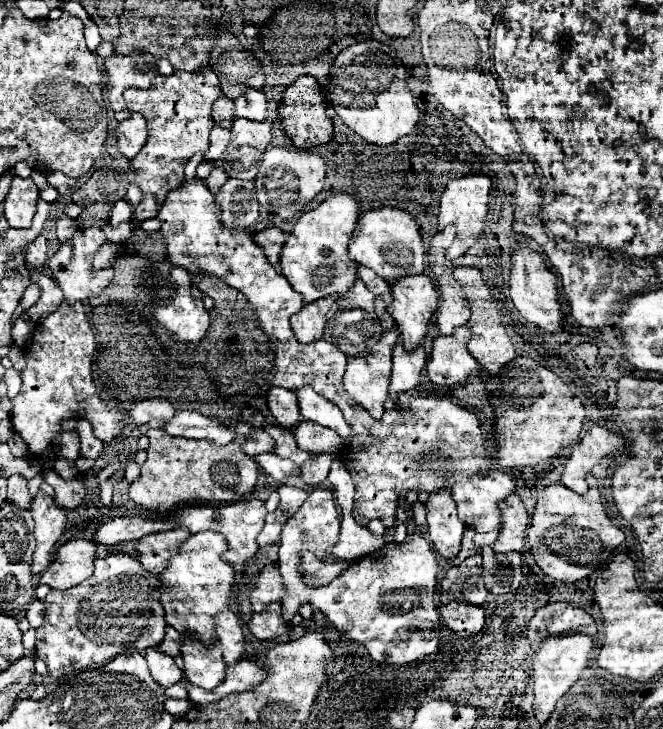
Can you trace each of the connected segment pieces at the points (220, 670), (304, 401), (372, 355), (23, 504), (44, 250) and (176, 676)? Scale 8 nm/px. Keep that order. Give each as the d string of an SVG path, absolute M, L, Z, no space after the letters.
M184 636L184 646L182 646L182 658L184 658L184 672L186 678L204 688L204 690L214 690L220 686L226 678L226 660L220 652L218 646L204 646L198 640L192 640L190 636Z
M310 386L296 390L296 396L298 396L298 404L300 404L300 414L304 420L318 420L318 424L328 426L334 432L338 432L344 442L352 440L354 430L346 424L340 408L336 404L332 404L330 400L316 394Z
M398 328L388 330L370 352L358 356L358 358L348 358L348 368L344 374L344 388L346 392L370 412L374 420L380 420L384 414L384 402L388 398L388 384L390 384L390 372L392 372L392 350L400 342L400 332Z
M12 474L12 476L10 476L8 500L12 500L14 504L18 504L20 508L30 508L32 496L30 496L30 492L28 492L28 482L26 482L24 476L20 476L20 474Z
M38 236L28 248L26 248L26 262L32 266L32 268L42 268L48 260L48 246L46 246L46 238L44 236Z
M150 648L150 650L146 650L146 660L148 660L148 668L150 668L152 678L160 686L168 688L168 686L176 684L178 680L182 680L182 670L176 666L172 656L158 652L156 648Z

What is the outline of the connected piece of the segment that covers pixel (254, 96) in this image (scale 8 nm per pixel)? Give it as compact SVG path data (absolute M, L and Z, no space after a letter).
M246 90L240 98L234 100L236 104L236 116L246 118L246 120L256 120L262 122L268 110L268 98L262 90Z

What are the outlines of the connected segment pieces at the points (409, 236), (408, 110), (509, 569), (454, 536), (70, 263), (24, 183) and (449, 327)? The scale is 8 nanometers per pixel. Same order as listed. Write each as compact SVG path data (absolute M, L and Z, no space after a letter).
M376 208L366 210L360 216L358 228L350 238L350 258L362 266L372 268L386 282L394 282L404 276L424 274L424 244L414 218L398 208Z
M348 64L346 70L342 68L342 76L346 76L346 80L334 80L334 92L330 94L332 102L340 106L332 106L332 108L366 142L376 146L390 146L398 138L414 130L416 122L420 120L420 108L414 102L414 94L406 86L406 76L408 76L406 66L370 68L370 72L378 72L378 88L374 88L374 92L362 92L362 84L358 84L358 88L350 88L350 76L362 76L362 68L358 68L358 64Z
M490 546L482 550L482 578L492 594L514 592L524 578L524 558L518 552L496 554Z
M448 490L430 494L426 510L428 510L428 536L434 542L434 548L444 558L456 558L460 552L464 524L456 516L456 504L452 500L452 494Z
M92 226L92 228L82 228L76 232L76 236L62 244L60 250L48 260L48 268L52 272L52 278L58 282L58 286L64 290L64 300L68 304L74 304L74 302L80 302L80 300L86 300L86 298L92 298L96 294L102 292L104 286L110 284L114 272L112 272L112 266L100 270L98 274L92 274L92 256L94 252L98 250L98 246L106 242L104 234L100 232L100 228Z
M14 176L12 188L4 200L4 214L12 228L30 228L36 212L38 188L32 178Z
M436 268L436 282L440 290L440 306L436 314L436 324L442 334L454 332L458 326L466 326L470 320L470 304L462 292L462 286L454 280L452 268Z

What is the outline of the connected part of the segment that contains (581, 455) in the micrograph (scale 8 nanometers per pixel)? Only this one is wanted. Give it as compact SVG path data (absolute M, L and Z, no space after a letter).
M592 426L584 432L584 436L578 440L567 458L562 474L562 483L570 490L576 490L578 494L588 492L586 476L592 472L596 464L604 460L604 456L610 456L622 448L624 440L612 432L608 432L602 426Z

